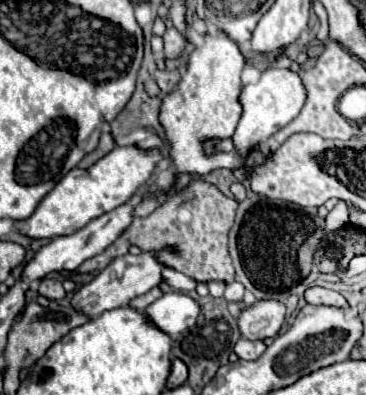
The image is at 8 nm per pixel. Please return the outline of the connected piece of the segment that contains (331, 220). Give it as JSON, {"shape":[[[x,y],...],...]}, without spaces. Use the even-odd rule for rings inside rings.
{"shape":[[[339,201],[337,207],[335,207],[333,211],[329,211],[325,223],[327,223],[327,231],[329,231],[329,233],[335,233],[335,231],[343,229],[343,227],[349,223],[349,209],[347,209],[347,203],[345,203],[345,201]]]}

